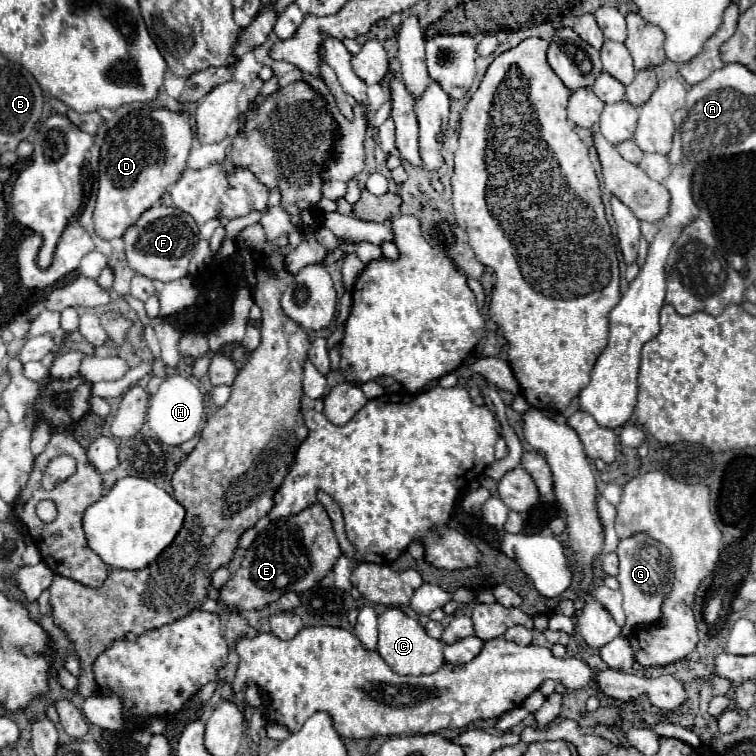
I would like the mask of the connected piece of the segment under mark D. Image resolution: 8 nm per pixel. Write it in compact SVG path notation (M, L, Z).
M141 109L131 111L115 129L111 129L105 137L105 143L101 147L101 163L99 163L99 195L95 205L95 233L103 239L115 239L121 237L127 227L137 223L137 219L151 209L161 195L167 191L169 185L173 185L187 167L187 155L193 141L189 115L183 109L181 113L173 113L169 109Z

